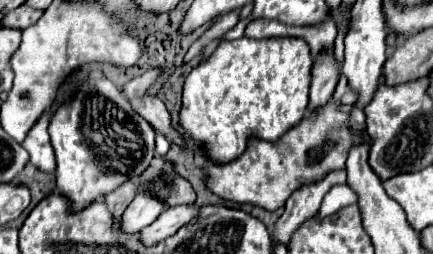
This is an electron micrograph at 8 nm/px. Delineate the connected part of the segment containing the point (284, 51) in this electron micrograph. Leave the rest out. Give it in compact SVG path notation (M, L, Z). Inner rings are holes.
M240 38L240 40L232 40L232 42L220 42L220 46L216 48L216 52L206 60L200 62L186 78L184 84L184 96L182 96L182 108L180 108L180 126L184 128L186 136L200 144L200 150L204 152L204 156L210 162L216 164L226 164L236 160L244 150L250 138L260 138L266 142L276 142L280 136L284 136L290 128L294 128L300 120L304 120L306 110L308 110L308 84L310 84L310 70L312 70L312 56L308 50L308 44L300 38L272 38L272 40L248 40L248 38Z

